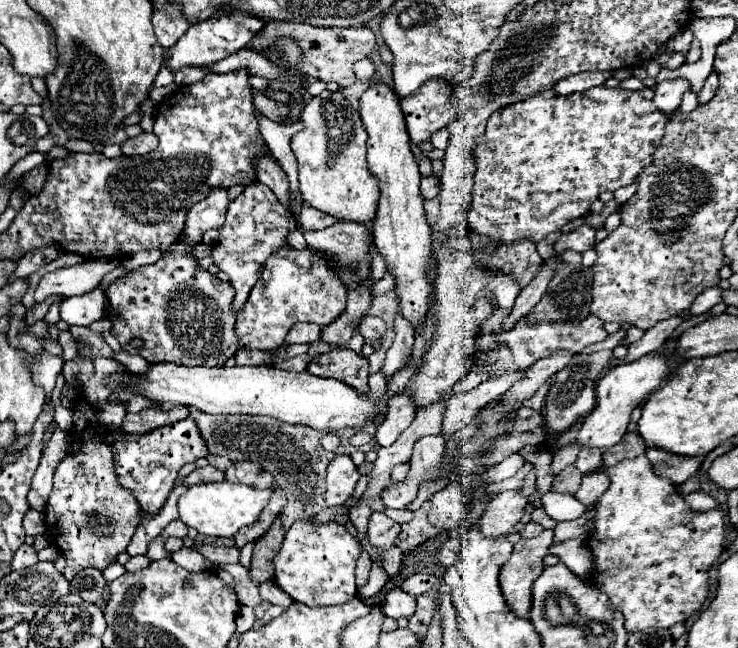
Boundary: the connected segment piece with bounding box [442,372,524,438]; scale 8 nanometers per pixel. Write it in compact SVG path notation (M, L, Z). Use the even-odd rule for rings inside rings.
M510 372L510 376L490 378L464 394L454 394L446 402L446 410L442 418L442 436L448 438L456 434L458 430L462 430L464 426L468 426L482 406L486 406L490 400L504 394L522 376L524 372Z

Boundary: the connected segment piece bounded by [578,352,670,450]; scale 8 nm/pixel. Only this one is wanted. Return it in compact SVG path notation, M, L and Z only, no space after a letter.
M648 352L636 362L614 366L606 376L600 378L596 388L596 408L586 416L582 430L578 432L578 440L582 448L612 448L616 446L628 430L630 414L636 406L640 406L660 384L670 376L670 368L666 364L664 354Z

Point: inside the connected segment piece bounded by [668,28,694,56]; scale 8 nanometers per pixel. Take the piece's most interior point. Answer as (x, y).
(681, 42)

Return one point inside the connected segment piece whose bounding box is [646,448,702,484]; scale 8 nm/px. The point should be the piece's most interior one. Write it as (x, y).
(678, 469)

